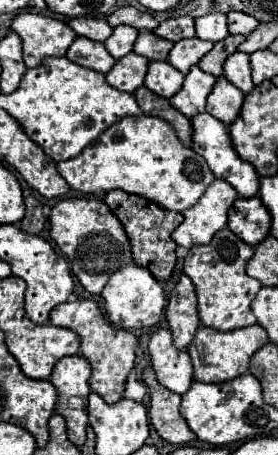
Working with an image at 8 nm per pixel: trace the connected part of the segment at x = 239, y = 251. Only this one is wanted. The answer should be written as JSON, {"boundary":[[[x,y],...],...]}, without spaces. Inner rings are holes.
{"boundary":[[[229,228],[219,230],[209,244],[195,246],[185,256],[185,274],[193,280],[199,300],[199,320],[203,326],[215,330],[237,330],[253,326],[257,320],[249,308],[255,294],[261,290],[261,282],[249,278],[245,272],[247,260],[253,256],[253,246],[239,240]]]}

